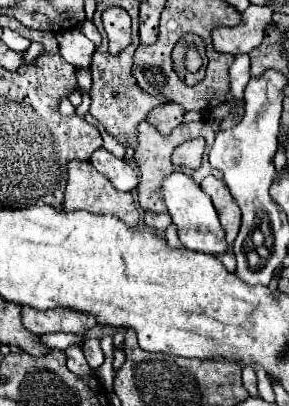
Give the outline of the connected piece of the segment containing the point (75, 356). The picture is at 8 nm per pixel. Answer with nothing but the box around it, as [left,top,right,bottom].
[65,344,93,376]

